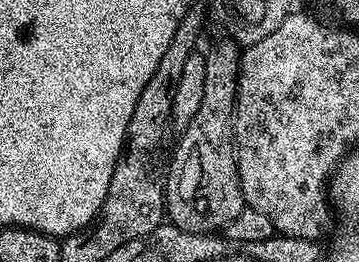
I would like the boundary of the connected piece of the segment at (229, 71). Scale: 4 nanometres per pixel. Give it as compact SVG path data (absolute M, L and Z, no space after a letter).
M224 41L225 43L217 43L205 55L205 76L203 77L203 101L199 101L199 109L195 109L195 113L189 118L188 123L184 124L181 140L177 143L177 148L173 151L173 160L169 163L169 176L164 176L163 186L165 189L165 213L168 222L173 223L179 229L187 229L187 233L221 233L226 230L229 223L239 217L239 213L247 204L243 197L243 189L239 181L239 173L237 172L237 148L235 146L235 136L233 134L233 120L237 110L237 78L241 72L241 51L238 44L232 41Z

